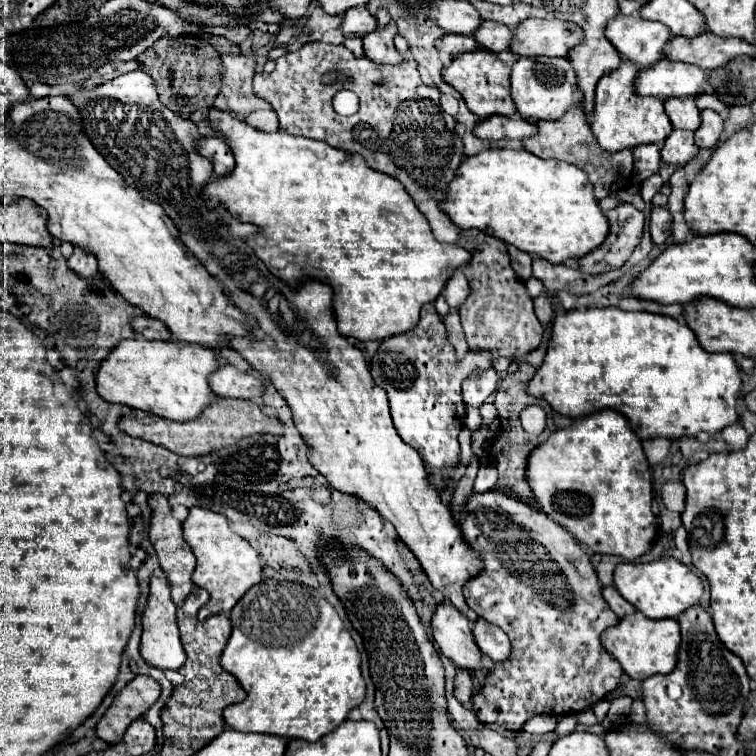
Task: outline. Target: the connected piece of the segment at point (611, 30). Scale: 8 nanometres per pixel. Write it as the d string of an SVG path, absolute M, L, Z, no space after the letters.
M617 15L607 23L605 35L637 67L653 67L665 59L663 47L671 39L671 31L665 25L641 19L641 15Z

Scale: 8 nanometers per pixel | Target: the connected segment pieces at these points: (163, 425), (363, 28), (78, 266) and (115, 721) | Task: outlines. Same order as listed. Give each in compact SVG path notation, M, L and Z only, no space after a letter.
M221 397L215 399L215 403L211 403L211 407L207 407L207 411L203 411L203 415L199 419L193 419L187 423L169 421L169 419L149 415L147 411L137 411L137 409L123 415L119 423L121 423L119 427L127 435L151 441L151 443L161 445L183 457L201 457L201 455L219 451L221 447L229 447L255 433L271 433L271 435L283 433L281 421L265 415L261 405L257 405L253 401L245 401L245 399L221 399Z
M367 7L349 9L343 17L343 23L341 23L345 37L355 37L355 35L363 37L363 35L375 31L375 27L377 27L377 19L375 19L375 15L369 13Z
M75 247L73 255L67 259L67 265L75 273L79 273L83 277L95 277L99 273L97 271L97 259L95 259L95 255L89 253L89 251L83 251L81 247Z
M137 675L113 701L97 725L97 737L109 745L123 739L127 727L143 717L147 709L161 697L161 685L151 677Z

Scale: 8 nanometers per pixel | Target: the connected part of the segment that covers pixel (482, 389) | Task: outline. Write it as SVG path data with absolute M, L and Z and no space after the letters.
M489 369L477 377L471 377L463 383L463 401L471 407L481 407L489 395L497 391L499 375L495 369Z

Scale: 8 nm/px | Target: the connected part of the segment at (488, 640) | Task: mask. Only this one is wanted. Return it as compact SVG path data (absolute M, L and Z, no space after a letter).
M477 619L475 627L473 627L473 635L475 635L475 643L479 645L479 649L491 657L495 663L503 663L511 657L511 641L507 637L507 633L503 629L499 629L497 625L491 625L485 619Z

